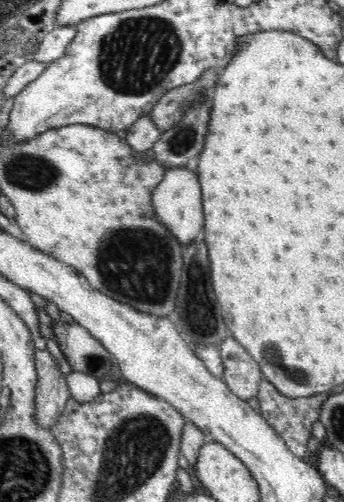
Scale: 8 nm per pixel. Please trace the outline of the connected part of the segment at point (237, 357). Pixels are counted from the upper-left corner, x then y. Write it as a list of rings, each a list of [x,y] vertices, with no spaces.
[[[229,334],[219,344],[223,361],[223,381],[244,401],[257,397],[263,380],[259,363]]]

